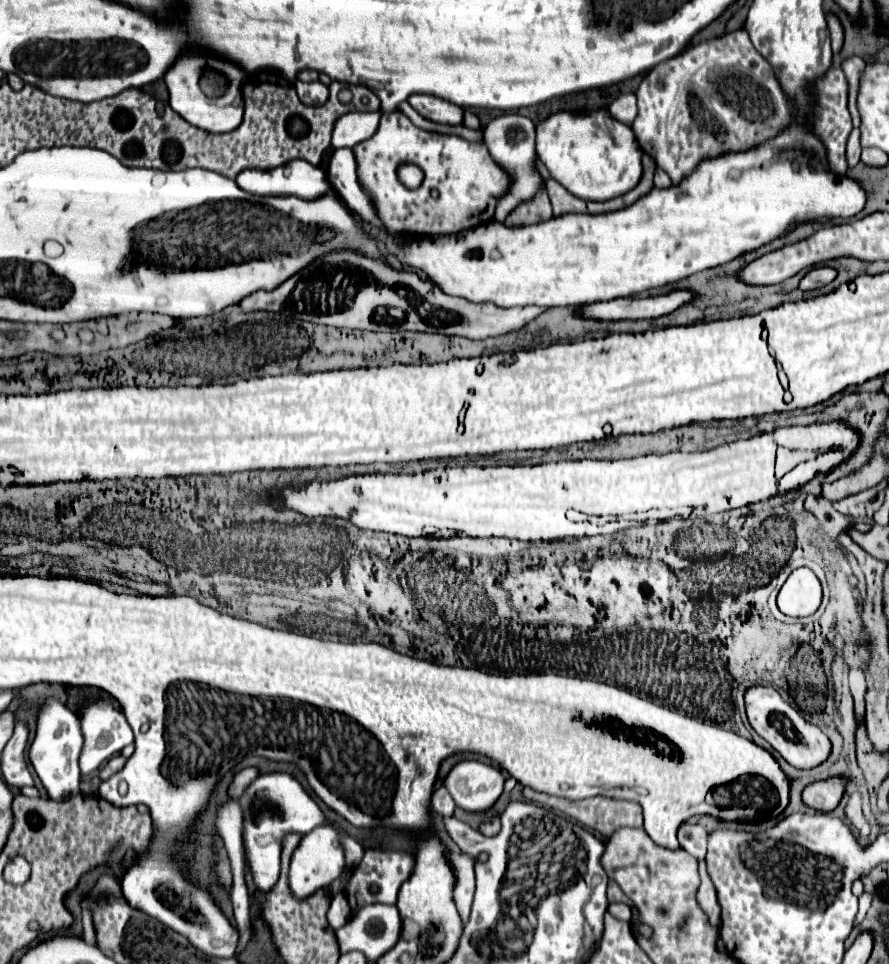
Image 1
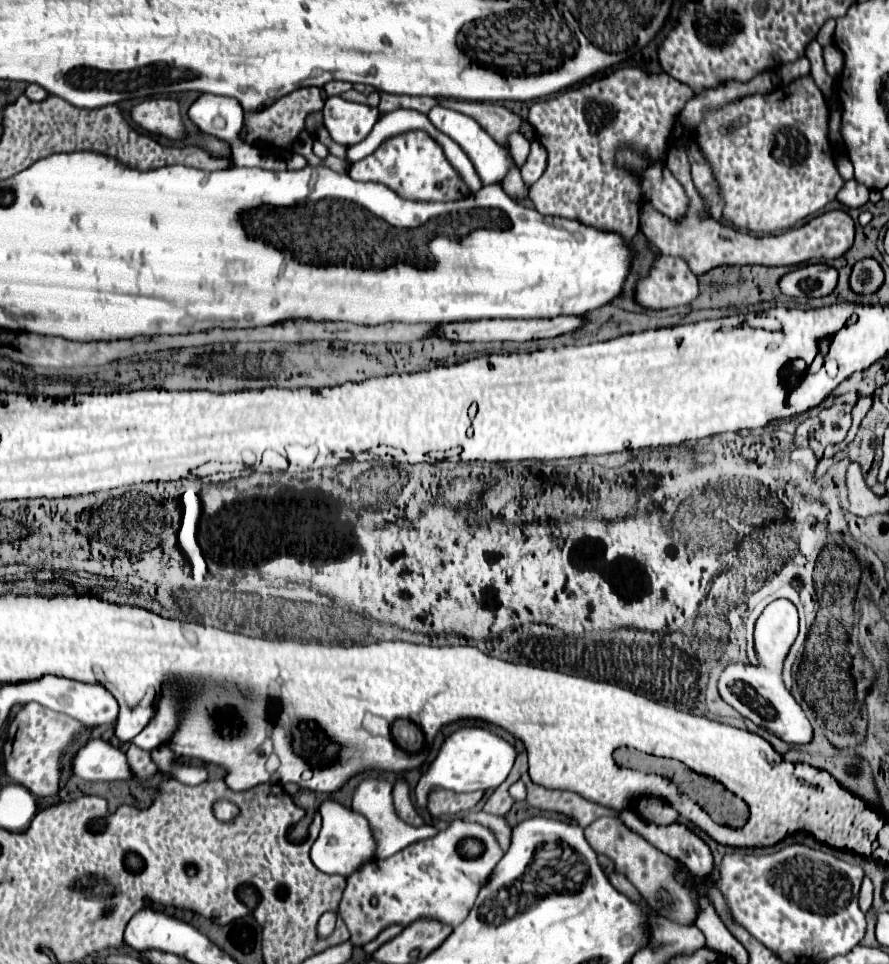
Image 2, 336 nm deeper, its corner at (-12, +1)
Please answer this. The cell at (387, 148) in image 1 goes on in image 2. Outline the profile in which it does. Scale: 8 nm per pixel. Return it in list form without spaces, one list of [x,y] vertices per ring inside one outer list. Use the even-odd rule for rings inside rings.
[[[428,132],[396,134],[380,144],[372,156],[350,164],[348,176],[358,182],[382,182],[392,188],[400,198],[416,202],[450,202],[470,196],[470,188],[460,178],[456,168],[448,162],[442,146]]]

